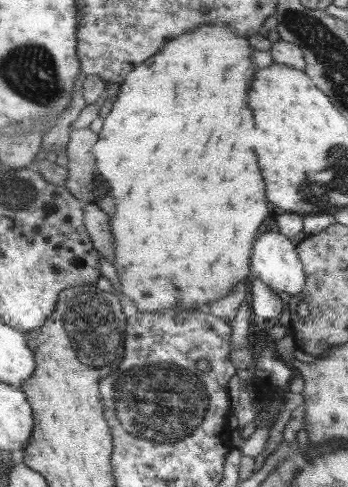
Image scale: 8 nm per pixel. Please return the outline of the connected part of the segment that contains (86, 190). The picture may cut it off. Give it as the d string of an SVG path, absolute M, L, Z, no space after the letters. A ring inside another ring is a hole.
M88 128L71 131L67 152L69 173L65 186L83 205L95 204L111 217L115 214L109 192L111 188L95 170L92 148L97 139L98 136Z

